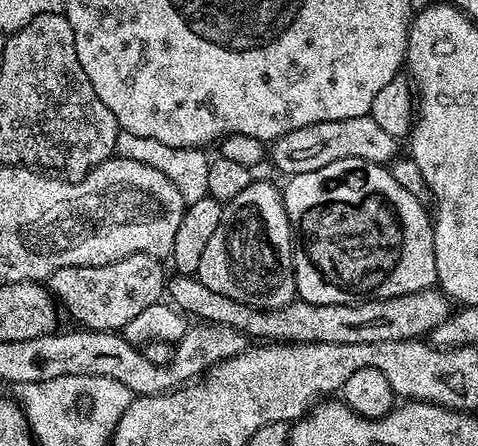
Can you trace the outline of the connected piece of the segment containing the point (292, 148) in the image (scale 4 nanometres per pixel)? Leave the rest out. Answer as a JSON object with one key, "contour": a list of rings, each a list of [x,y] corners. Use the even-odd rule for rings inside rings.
{"contour":[[[369,114],[358,118],[342,118],[338,122],[314,122],[314,126],[302,126],[298,130],[290,130],[290,134],[282,134],[277,140],[271,141],[270,160],[285,177],[298,174],[310,174],[310,170],[322,170],[322,166],[330,166],[330,162],[342,162],[342,158],[362,158],[375,164],[391,165],[401,155],[402,144],[397,137],[386,134],[378,122]]]}

